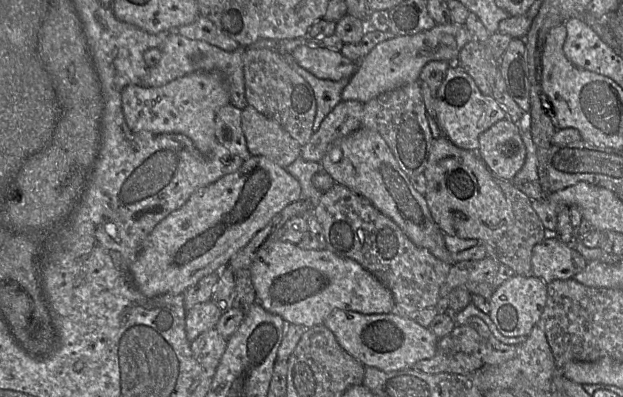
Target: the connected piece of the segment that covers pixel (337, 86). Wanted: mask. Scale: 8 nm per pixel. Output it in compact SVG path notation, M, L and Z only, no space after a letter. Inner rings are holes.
M285 53L282 54L282 56L289 63L289 65L308 82L308 84L313 89L317 101L317 111L313 123L313 132L316 132L325 117L339 102L342 101L342 91L348 84L349 79L341 79L339 81L320 79L298 65L292 54Z

